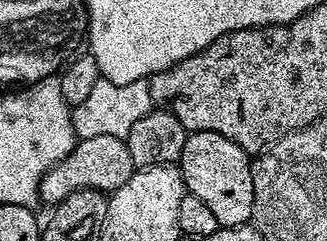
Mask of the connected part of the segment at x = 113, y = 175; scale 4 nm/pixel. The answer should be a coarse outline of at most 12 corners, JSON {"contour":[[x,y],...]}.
{"contour":[[78,140],[43,175],[56,205],[81,188],[110,193],[136,169],[124,140]]}

